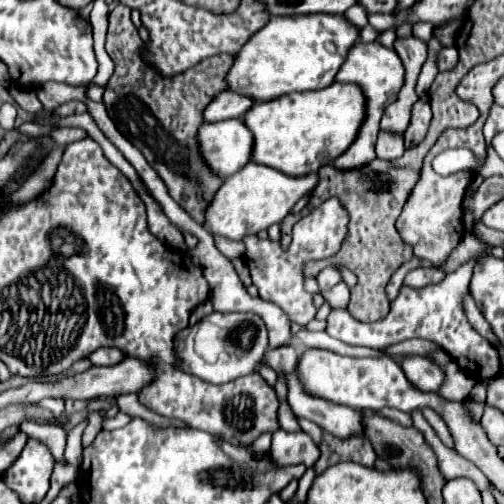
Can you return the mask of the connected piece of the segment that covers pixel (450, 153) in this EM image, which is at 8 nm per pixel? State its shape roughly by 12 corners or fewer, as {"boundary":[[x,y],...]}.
{"boundary":[[464,148],[444,150],[434,158],[438,174],[456,170],[480,170],[484,163]]}

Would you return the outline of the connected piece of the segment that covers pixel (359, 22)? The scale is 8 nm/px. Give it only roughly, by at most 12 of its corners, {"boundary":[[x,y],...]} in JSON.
{"boundary":[[360,6],[344,12],[344,18],[356,28],[364,28],[366,12]]}

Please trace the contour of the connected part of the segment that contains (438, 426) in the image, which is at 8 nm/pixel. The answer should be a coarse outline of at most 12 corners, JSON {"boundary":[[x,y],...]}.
{"boundary":[[431,408],[422,409],[427,422],[449,448],[454,441],[443,419]]}

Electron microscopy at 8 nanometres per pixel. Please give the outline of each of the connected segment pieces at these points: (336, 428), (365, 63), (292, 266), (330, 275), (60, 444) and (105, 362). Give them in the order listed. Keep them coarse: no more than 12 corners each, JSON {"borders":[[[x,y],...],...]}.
{"borders":[[[288,374],[288,404],[332,436],[364,434],[362,412],[304,396]],[[376,42],[354,44],[336,74],[356,84],[364,122],[334,160],[358,168],[374,160],[384,108],[396,100],[404,66]],[[332,196],[294,224],[286,252],[248,236],[260,298],[300,326],[318,308],[302,266],[334,256],[350,216]],[[324,268],[316,276],[320,292],[330,290],[342,280],[338,270]],[[24,422],[30,438],[48,444],[54,458],[64,460],[66,430],[62,426]],[[98,348],[88,356],[96,366],[112,366],[124,358],[118,348]]]}

